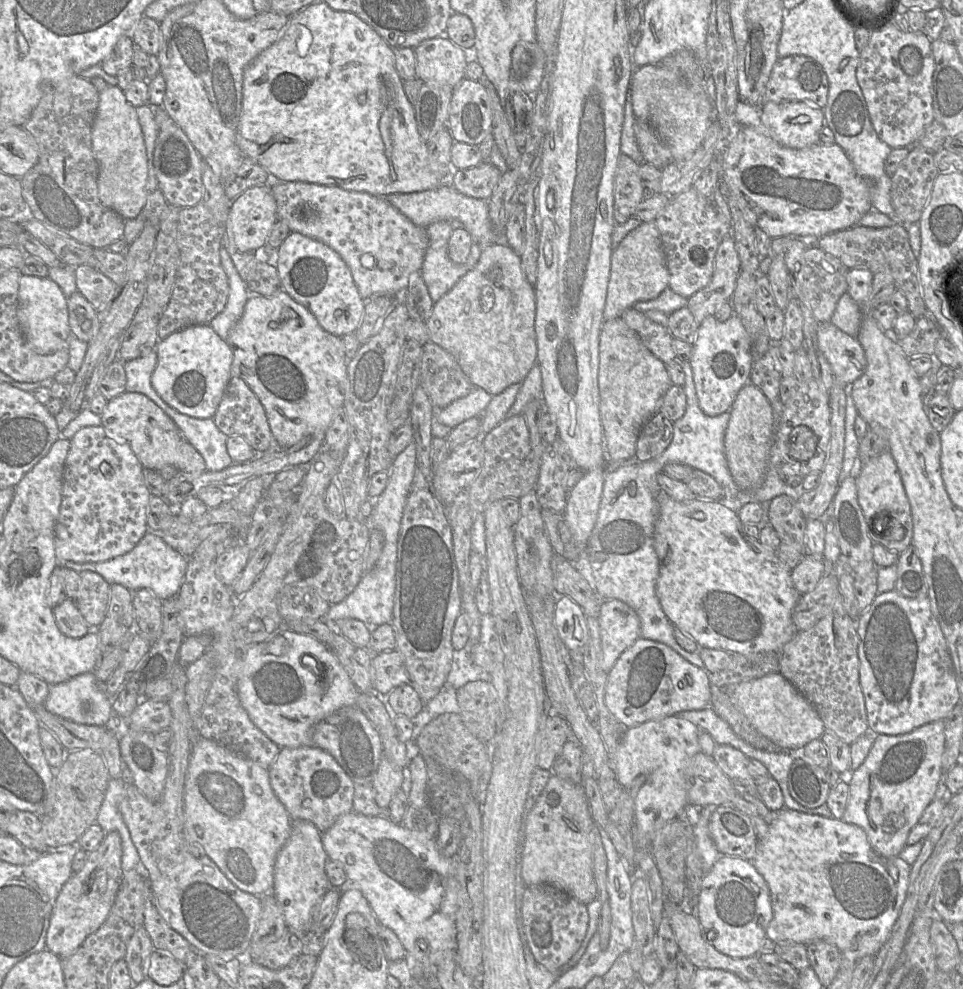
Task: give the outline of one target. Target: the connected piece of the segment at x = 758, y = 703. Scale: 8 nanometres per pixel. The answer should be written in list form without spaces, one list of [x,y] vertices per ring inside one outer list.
[[[779,672],[736,684],[731,700],[761,734],[783,751],[802,750],[825,731],[813,704]]]

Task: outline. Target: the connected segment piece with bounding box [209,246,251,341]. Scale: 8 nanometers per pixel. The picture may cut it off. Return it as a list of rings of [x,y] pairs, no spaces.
[[[221,246],[219,251],[221,264],[228,278],[229,294],[224,309],[209,324],[222,339],[227,341],[231,329],[241,318],[251,294],[227,250]]]

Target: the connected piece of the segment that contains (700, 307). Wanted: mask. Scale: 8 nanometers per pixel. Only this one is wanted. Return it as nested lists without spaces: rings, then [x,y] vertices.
[[[729,234],[718,246],[710,283],[688,298],[687,307],[698,324],[714,316],[718,307],[731,300],[740,271],[741,262]]]

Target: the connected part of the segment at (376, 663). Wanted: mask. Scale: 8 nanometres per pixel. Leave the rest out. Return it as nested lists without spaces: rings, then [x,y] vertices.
[[[397,650],[385,651],[372,658],[373,691],[387,696],[393,689],[409,684],[403,657]]]

